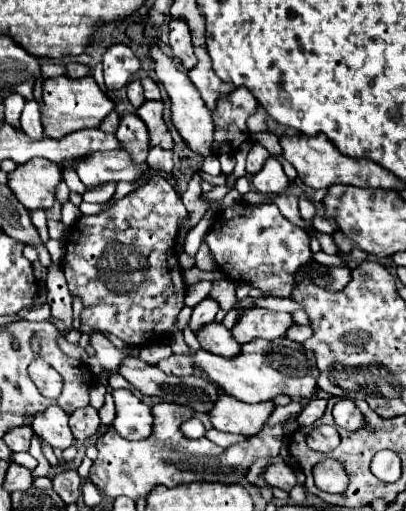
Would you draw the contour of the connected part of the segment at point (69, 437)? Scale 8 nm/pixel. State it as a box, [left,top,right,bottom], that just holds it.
[31,406,73,448]

